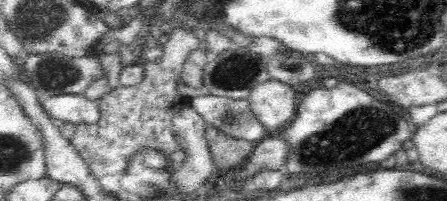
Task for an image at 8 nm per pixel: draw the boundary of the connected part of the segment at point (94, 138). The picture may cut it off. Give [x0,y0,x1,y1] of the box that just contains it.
[72,17,203,180]

